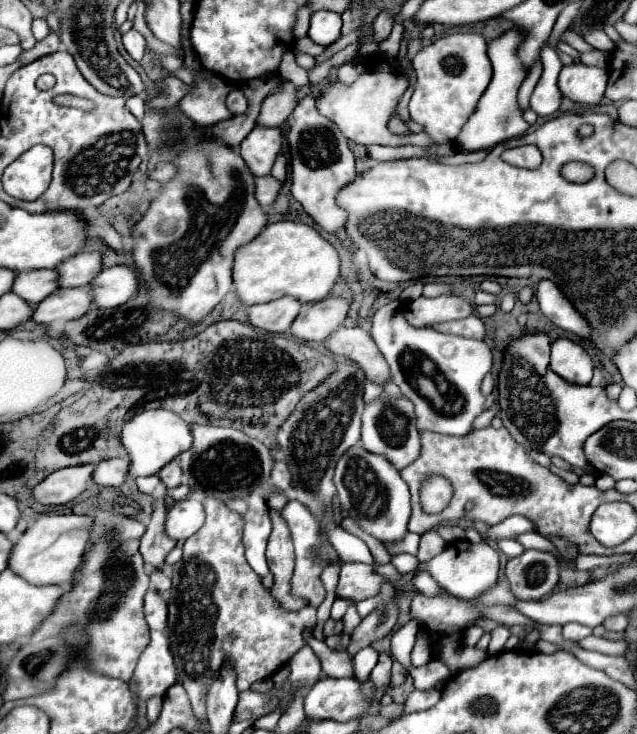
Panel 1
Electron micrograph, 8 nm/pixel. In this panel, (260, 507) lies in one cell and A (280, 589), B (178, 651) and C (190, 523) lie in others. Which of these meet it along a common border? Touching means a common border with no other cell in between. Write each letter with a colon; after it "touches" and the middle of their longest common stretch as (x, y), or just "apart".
A: touches (267, 540)
B: touches (244, 553)
C: apart

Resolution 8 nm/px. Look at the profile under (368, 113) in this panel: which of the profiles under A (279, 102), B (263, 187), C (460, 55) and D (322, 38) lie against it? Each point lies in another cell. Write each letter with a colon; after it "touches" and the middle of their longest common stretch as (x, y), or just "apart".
A: apart
B: apart
C: touches (430, 137)
D: apart

